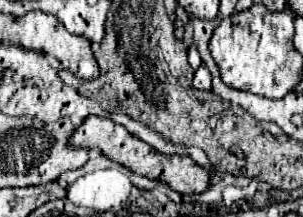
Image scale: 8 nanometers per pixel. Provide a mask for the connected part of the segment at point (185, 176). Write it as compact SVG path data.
M88 116L82 122L82 126L78 126L72 132L72 136L68 138L68 144L76 146L76 148L100 150L102 154L106 154L106 158L126 166L130 172L136 172L136 174L152 178L152 180L160 180L160 182L168 184L172 190L176 190L180 194L200 194L200 192L204 192L210 186L210 174L204 168L200 168L198 164L194 164L192 158L160 154L152 146L148 146L146 142L134 138L124 126L114 124L112 120L106 120L106 118Z

